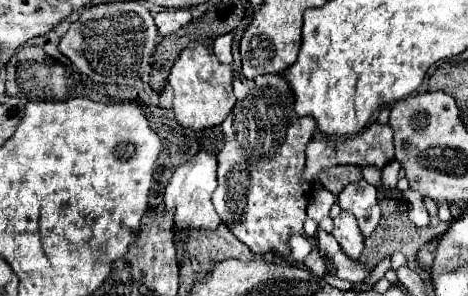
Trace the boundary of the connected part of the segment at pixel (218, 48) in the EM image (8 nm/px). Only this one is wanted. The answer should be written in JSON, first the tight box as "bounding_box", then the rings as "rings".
{"bounding_box":[213,34,233,64],"rings":[[[223,34],[213,42],[213,52],[219,58],[219,62],[223,62],[223,64],[233,62],[233,58],[231,58],[231,40],[233,40],[233,34]]]}

